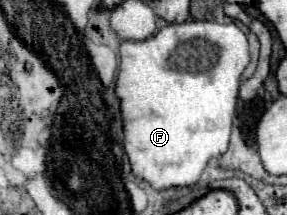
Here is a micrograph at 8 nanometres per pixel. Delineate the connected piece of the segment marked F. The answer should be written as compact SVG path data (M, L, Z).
M171 23L145 41L123 41L119 53L121 63L115 93L121 99L125 151L131 161L131 171L155 189L195 185L207 163L223 155L229 145L241 73L249 63L245 33L235 23Z

